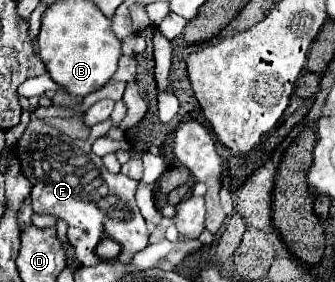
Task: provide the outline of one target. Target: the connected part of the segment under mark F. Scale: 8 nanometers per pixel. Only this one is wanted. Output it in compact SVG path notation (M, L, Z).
M31 118L27 130L19 138L19 158L25 176L33 182L31 202L35 214L49 214L67 222L67 238L75 246L77 260L83 266L95 266L101 262L95 254L101 234L121 244L117 260L123 264L131 262L131 258L147 246L149 230L135 204L139 182L123 174L111 174L103 160L91 152L89 138L73 140L53 126L43 124L43 120Z

